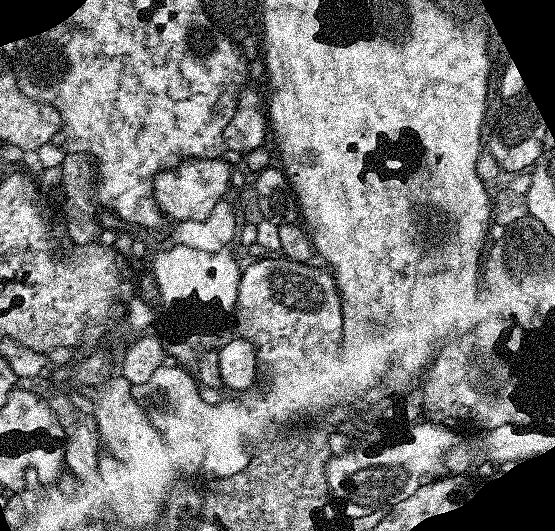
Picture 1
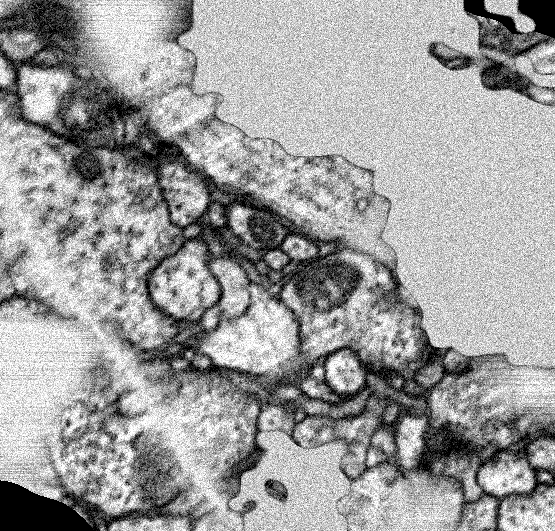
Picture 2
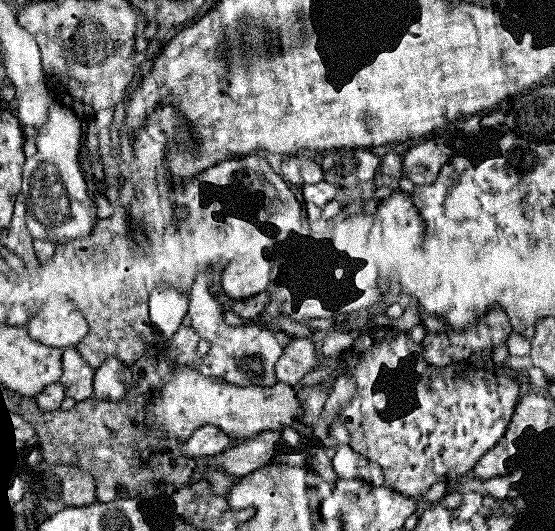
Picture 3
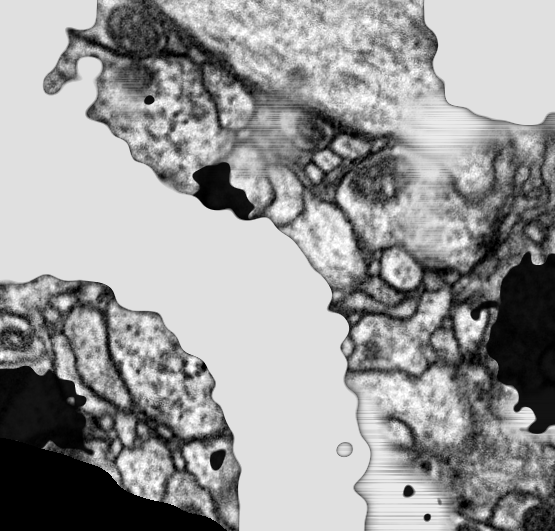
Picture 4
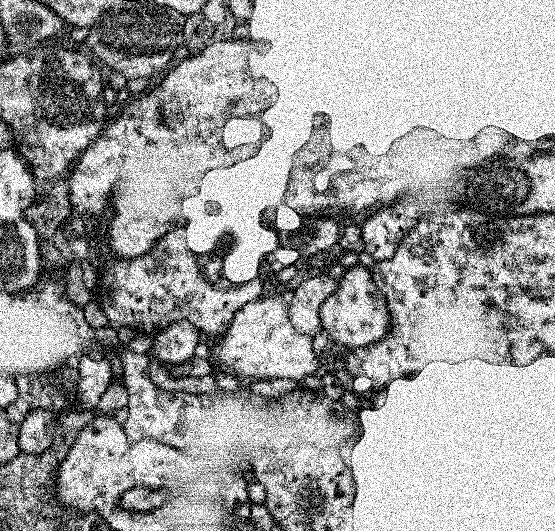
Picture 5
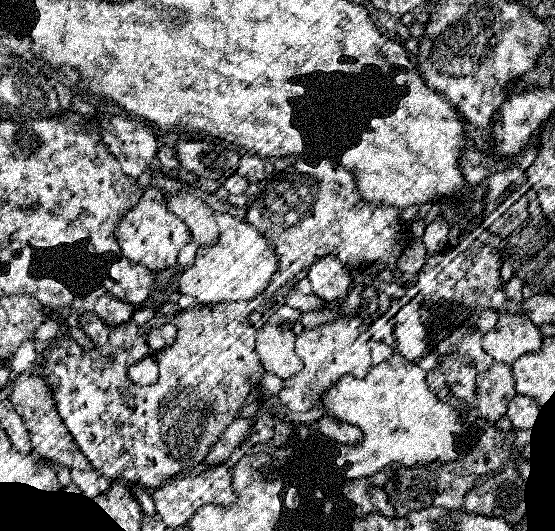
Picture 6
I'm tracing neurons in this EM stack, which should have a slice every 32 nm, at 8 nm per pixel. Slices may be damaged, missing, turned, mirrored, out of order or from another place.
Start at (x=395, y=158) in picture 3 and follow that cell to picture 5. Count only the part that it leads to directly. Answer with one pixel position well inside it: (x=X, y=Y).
(x=350, y=237)

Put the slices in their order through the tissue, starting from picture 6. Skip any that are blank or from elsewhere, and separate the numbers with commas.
6, 2, 5, 4, 1, 3

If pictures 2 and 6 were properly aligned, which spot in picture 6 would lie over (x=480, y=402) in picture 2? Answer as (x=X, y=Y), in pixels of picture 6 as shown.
(x=468, y=274)

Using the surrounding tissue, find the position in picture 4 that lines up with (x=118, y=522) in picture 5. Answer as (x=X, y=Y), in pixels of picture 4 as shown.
(x=404, y=457)

